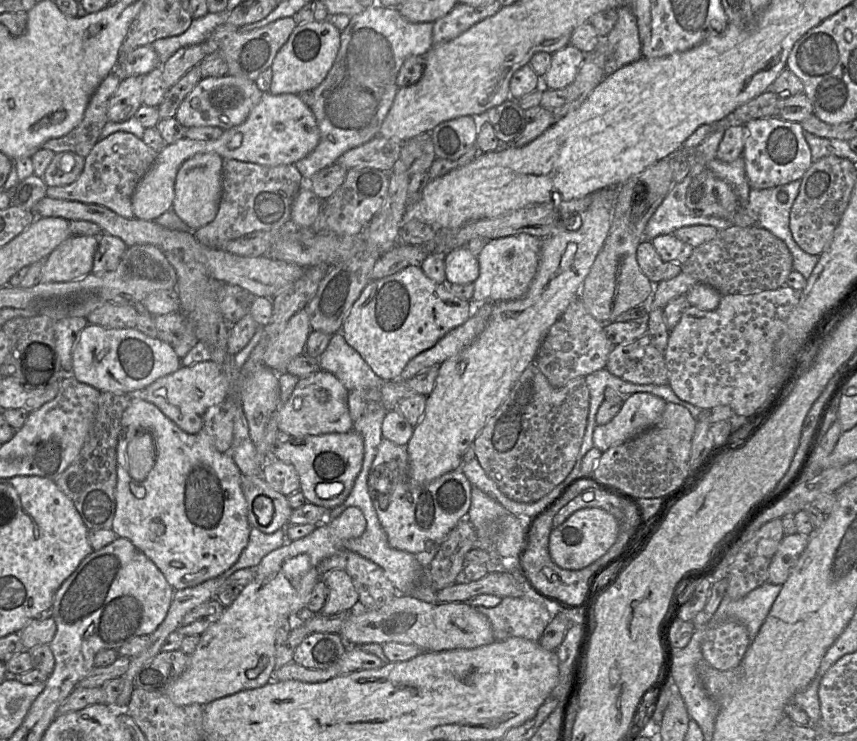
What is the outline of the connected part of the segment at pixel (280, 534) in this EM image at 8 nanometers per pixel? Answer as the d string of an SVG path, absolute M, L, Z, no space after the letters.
M251 528L248 544L242 551L238 561L218 578L226 579L236 571L244 568L255 569L265 556L282 547L286 542L285 528L279 529L272 534L261 532L258 528Z

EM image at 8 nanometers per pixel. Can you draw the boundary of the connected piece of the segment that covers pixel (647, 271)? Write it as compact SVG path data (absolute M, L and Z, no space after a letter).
M644 240L636 254L641 271L653 284L670 280L683 272L682 265L663 261L651 240Z

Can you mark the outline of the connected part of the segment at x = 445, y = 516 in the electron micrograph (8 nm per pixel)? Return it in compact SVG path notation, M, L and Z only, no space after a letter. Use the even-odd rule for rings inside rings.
M382 438L368 476L370 495L371 490L375 488L379 467L390 461L397 462L398 472L392 479L394 489L389 495L389 506L382 509L376 500L373 505L389 545L394 549L416 555L424 569L430 565L441 544L459 521L468 518L472 501L472 485L463 473L462 466L425 484L411 482L406 446L399 446Z

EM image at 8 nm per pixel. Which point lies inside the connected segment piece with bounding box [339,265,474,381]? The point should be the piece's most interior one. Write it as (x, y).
(395, 318)

